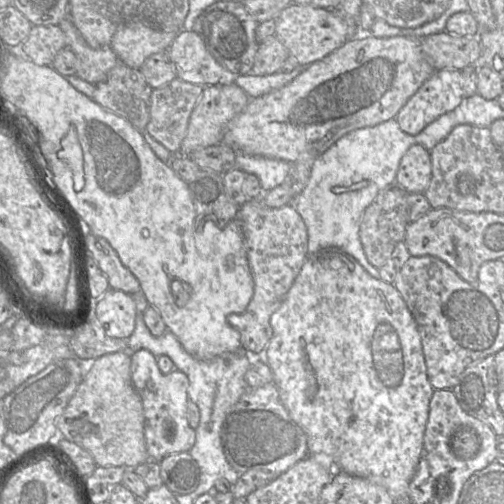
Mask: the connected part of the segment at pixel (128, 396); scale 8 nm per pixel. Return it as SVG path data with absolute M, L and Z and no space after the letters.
M128 350L96 358L64 412L56 418L62 436L88 451L97 466L135 468L150 460L144 437L143 406L132 384L130 365Z

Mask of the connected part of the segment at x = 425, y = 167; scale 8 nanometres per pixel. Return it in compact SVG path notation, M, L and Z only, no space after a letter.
M420 144L412 145L403 155L396 182L408 193L424 193L431 180L430 152Z

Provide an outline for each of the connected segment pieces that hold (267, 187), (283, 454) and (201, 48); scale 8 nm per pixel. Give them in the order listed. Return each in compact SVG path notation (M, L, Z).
M235 151L235 168L246 174L255 175L259 179L263 193L272 190L285 181L291 164L284 160L253 156L242 151Z
M274 383L248 388L230 408L222 426L221 444L226 460L239 474L248 470L282 474L309 455L307 436L282 404Z
M181 30L167 49L176 67L177 78L203 87L234 82L236 75L218 63L206 48L202 38L193 30Z

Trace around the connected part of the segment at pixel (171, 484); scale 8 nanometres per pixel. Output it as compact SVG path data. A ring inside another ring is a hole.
M189 452L170 454L159 465L162 481L174 495L190 494L198 487L200 469Z

